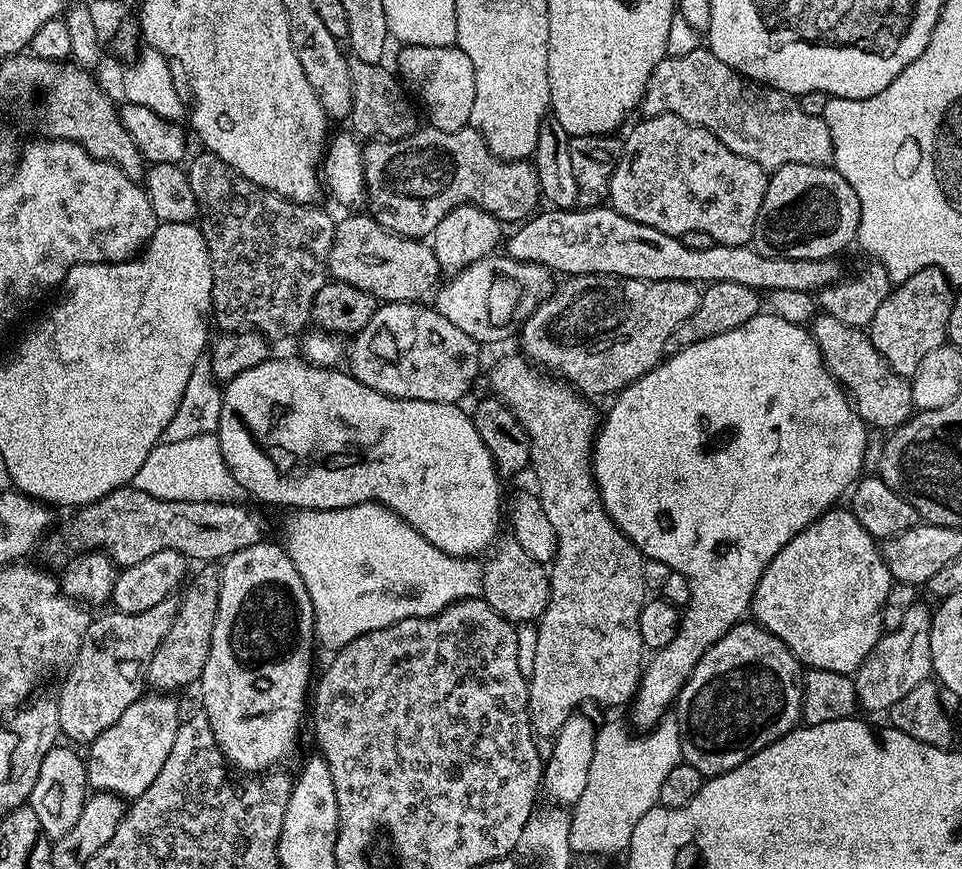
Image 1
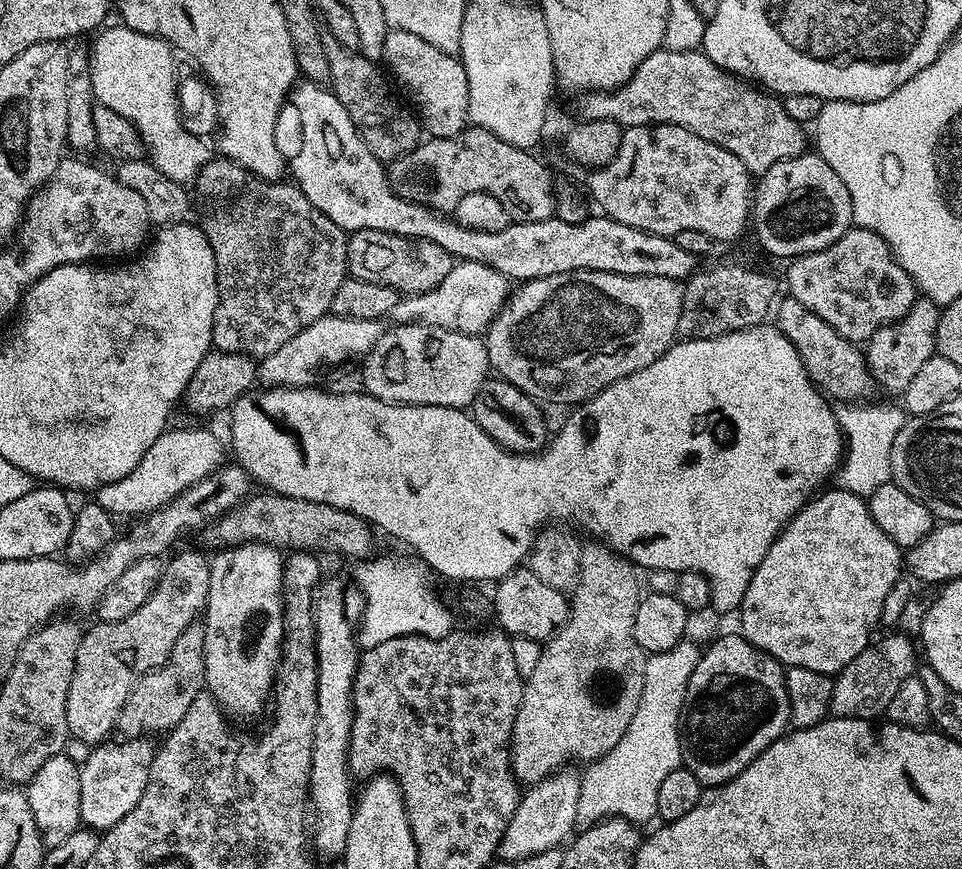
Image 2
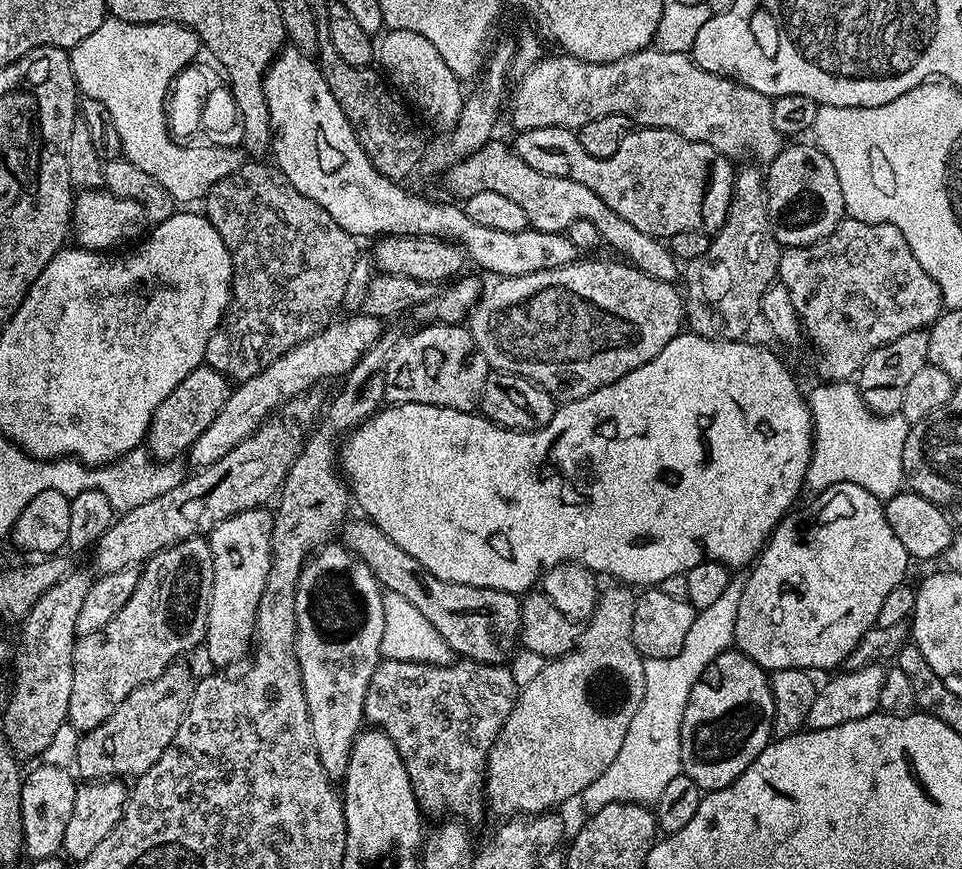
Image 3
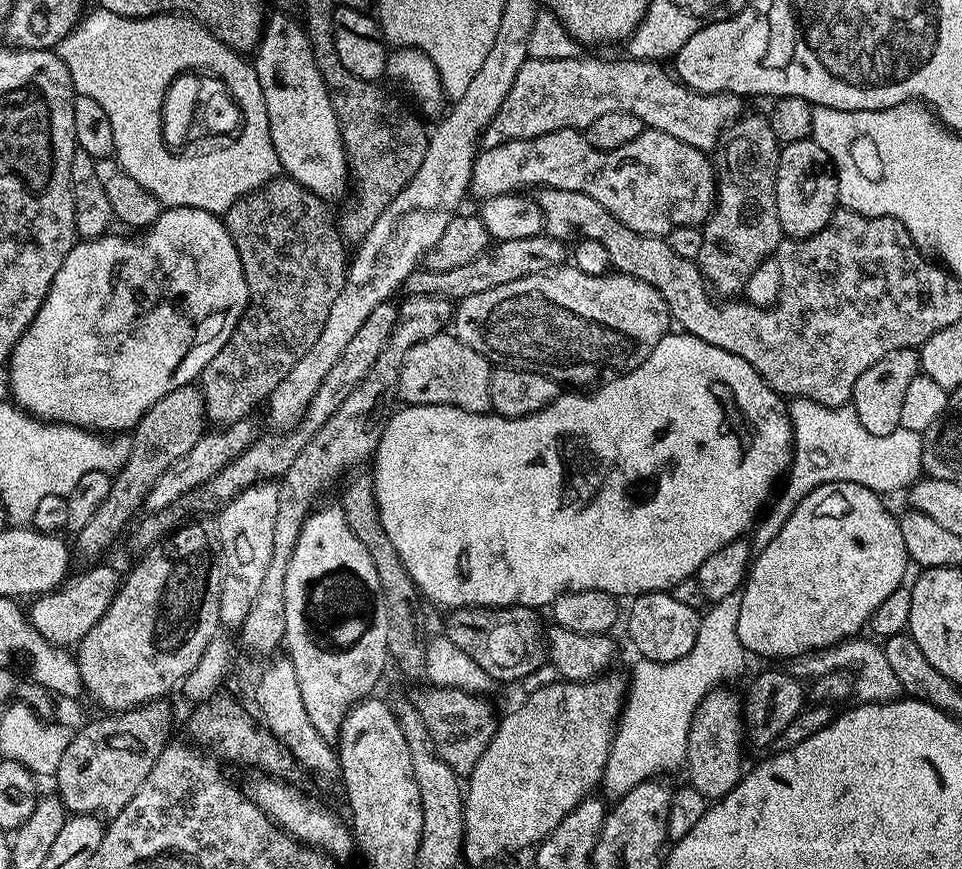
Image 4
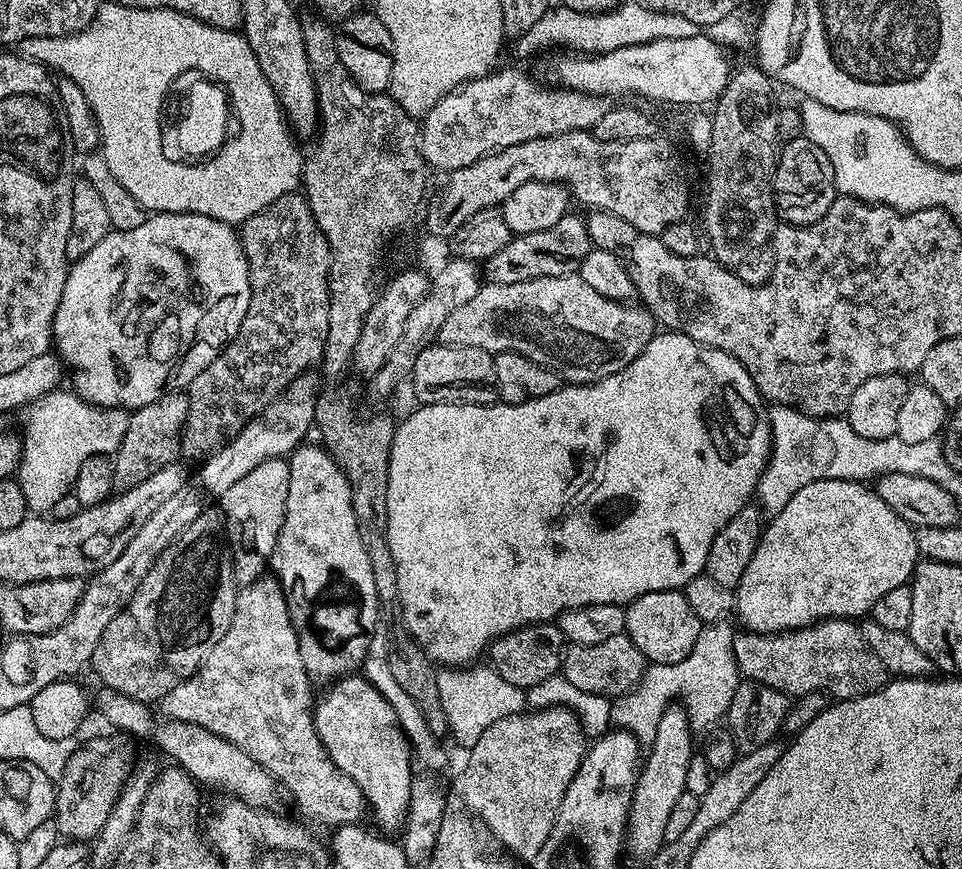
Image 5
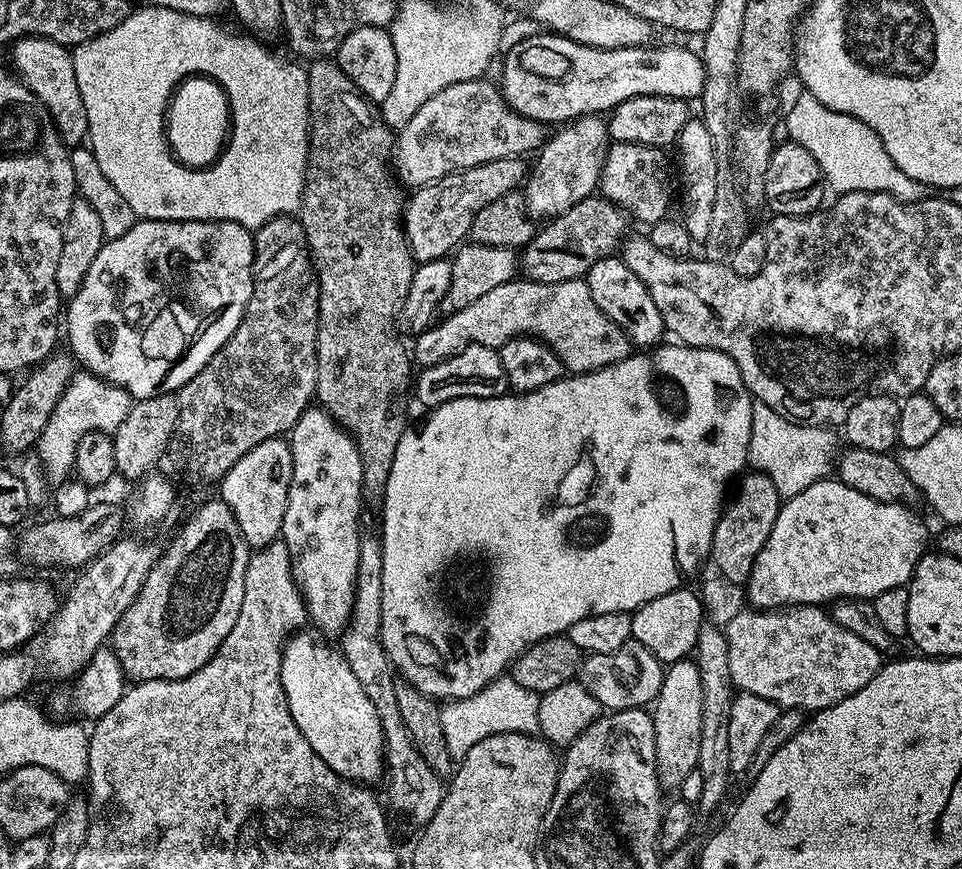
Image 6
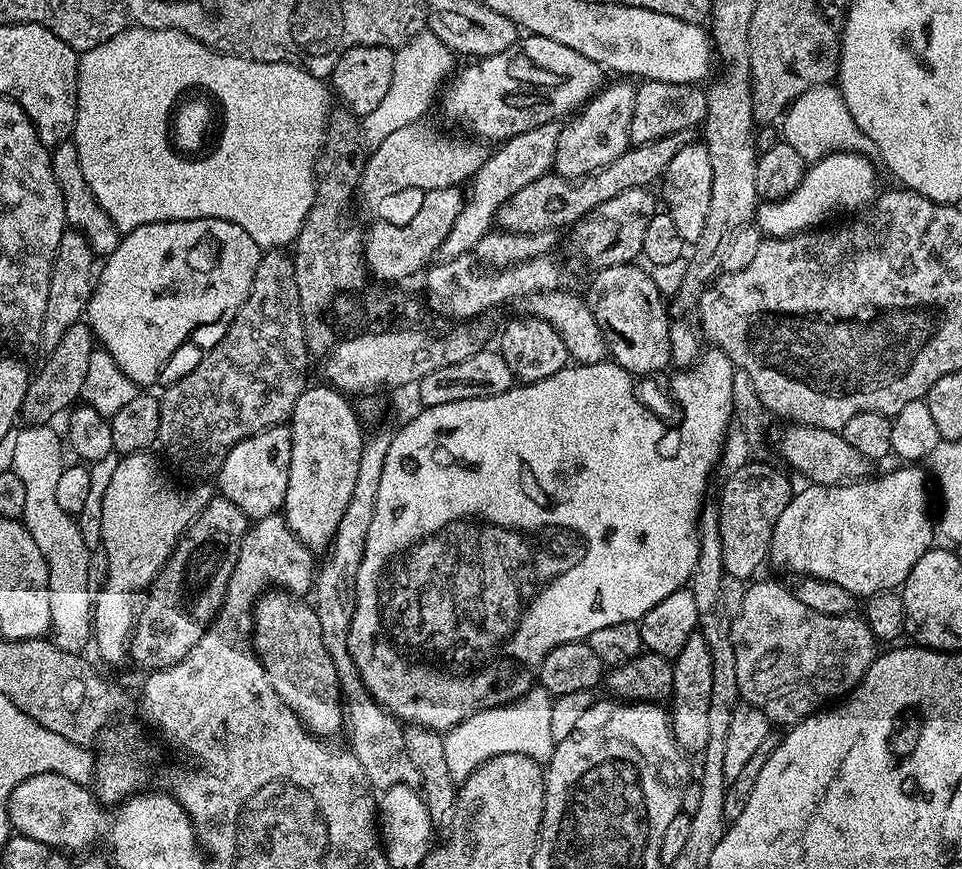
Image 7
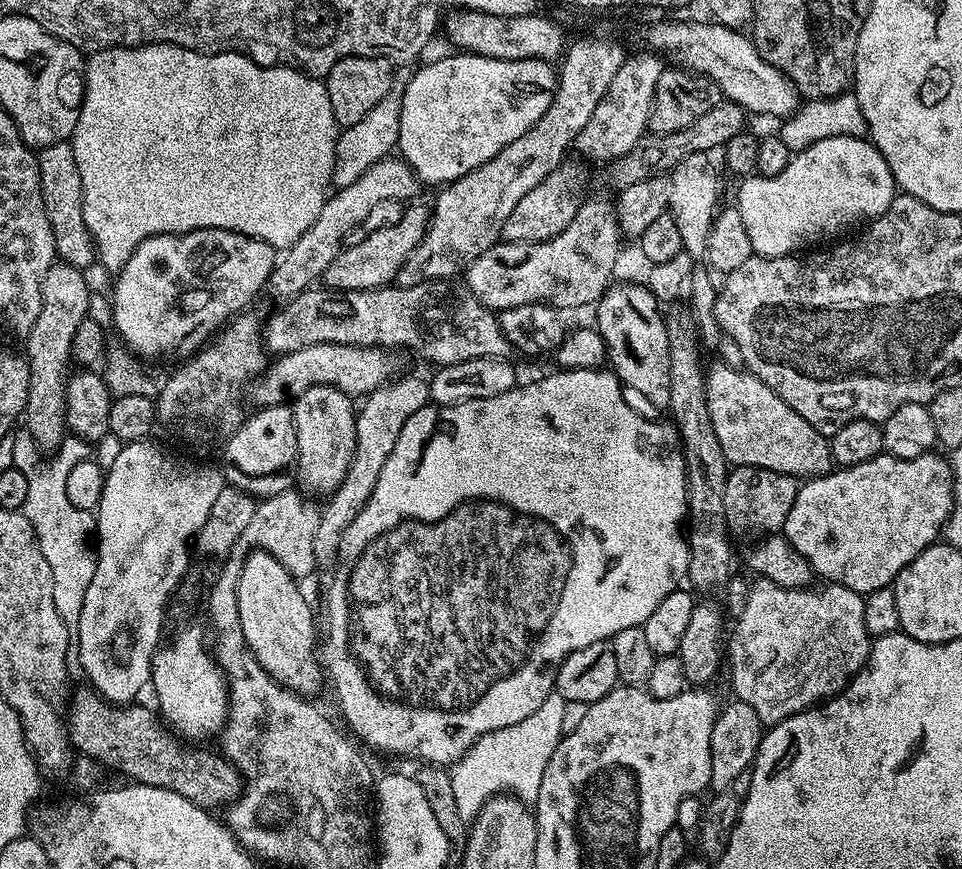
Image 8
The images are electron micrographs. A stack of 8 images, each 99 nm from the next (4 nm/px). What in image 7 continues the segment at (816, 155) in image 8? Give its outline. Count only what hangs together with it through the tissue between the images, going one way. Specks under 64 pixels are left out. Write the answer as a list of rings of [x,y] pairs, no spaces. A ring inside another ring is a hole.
[[[829,152],[805,171],[802,182],[784,200],[761,203],[754,217],[765,237],[793,236],[835,221],[843,212],[855,213],[872,203],[878,195],[876,168],[859,152]]]

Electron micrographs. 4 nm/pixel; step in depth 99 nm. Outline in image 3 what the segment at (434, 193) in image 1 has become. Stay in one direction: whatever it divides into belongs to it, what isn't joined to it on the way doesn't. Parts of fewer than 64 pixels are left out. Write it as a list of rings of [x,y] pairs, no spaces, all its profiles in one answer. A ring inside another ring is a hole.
[[[493,138],[483,144],[477,152],[452,164],[443,173],[448,188],[456,198],[467,198],[474,194],[482,194],[486,190],[494,190],[494,194],[502,194],[518,202],[518,206],[526,214],[529,225],[543,232],[567,233],[568,227],[579,220],[589,220],[598,226],[598,234],[605,245],[617,248],[623,259],[639,272],[650,274],[659,280],[675,281],[678,276],[678,261],[673,256],[663,239],[642,234],[638,226],[630,226],[626,218],[618,218],[594,190],[582,186],[582,182],[574,182],[570,178],[554,178],[550,174],[542,174],[534,170],[534,166],[526,166],[522,158],[518,158],[515,147],[499,144]]]

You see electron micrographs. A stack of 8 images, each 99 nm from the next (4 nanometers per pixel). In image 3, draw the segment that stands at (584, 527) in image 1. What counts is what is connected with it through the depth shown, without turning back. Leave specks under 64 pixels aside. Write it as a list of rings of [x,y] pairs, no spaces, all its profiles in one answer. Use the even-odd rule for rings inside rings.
[[[601,591],[600,601],[596,604],[594,614],[583,625],[580,633],[580,640],[576,647],[564,656],[556,660],[548,660],[542,666],[542,670],[535,676],[534,682],[530,686],[519,689],[516,705],[506,718],[506,726],[498,734],[495,746],[492,747],[488,755],[488,774],[486,777],[486,804],[489,809],[492,808],[500,818],[530,817],[537,814],[547,813],[549,810],[556,810],[559,804],[564,804],[567,800],[579,797],[614,762],[618,750],[622,750],[622,741],[626,739],[626,730],[630,730],[630,722],[634,719],[634,714],[638,714],[638,706],[642,706],[642,694],[646,690],[646,674],[644,673],[645,657],[640,655],[640,651],[634,646],[632,637],[632,623],[634,622],[634,606],[636,605],[636,596],[628,592],[607,592]]]

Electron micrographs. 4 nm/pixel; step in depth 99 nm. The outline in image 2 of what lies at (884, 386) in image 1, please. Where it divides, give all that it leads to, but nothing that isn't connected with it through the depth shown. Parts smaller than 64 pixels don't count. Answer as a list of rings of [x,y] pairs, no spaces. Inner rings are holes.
[[[789,295],[775,305],[774,324],[782,334],[786,334],[786,338],[790,338],[794,350],[798,350],[798,358],[802,358],[802,366],[808,371],[808,377],[821,392],[838,402],[864,402],[871,397],[868,395],[874,389],[874,381],[867,355],[859,343],[842,338],[834,326],[822,322],[814,310],[806,310],[802,302]]]

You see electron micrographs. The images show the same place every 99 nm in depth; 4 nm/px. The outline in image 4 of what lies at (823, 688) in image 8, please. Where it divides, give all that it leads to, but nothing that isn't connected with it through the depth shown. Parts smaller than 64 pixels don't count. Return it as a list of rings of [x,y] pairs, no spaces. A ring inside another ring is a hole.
[[[860,639],[843,640],[840,644],[810,652],[807,656],[797,656],[791,661],[791,671],[800,678],[805,678],[804,676],[817,678],[830,674],[831,671],[854,673],[855,699],[865,704],[888,704],[892,700],[901,699],[902,689],[898,677],[890,667],[890,661],[886,658],[883,647],[875,639]]]

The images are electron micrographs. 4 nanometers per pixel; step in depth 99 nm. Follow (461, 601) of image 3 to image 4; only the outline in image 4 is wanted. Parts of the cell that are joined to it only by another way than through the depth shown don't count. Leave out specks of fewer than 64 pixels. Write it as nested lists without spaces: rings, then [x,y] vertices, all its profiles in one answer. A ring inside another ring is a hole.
[[[534,608],[456,610],[449,615],[452,617],[448,620],[446,635],[450,642],[454,642],[454,646],[458,646],[462,654],[470,654],[470,658],[474,658],[474,662],[478,662],[478,666],[486,670],[486,674],[493,682],[500,680],[523,682],[530,674],[534,674],[534,670],[538,670],[538,666],[545,664],[548,655],[546,628],[545,625],[540,625],[540,615],[541,613]]]

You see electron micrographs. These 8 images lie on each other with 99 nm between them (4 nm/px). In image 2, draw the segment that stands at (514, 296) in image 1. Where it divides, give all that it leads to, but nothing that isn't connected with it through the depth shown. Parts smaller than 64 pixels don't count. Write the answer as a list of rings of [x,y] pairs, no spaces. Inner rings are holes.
[[[462,260],[453,263],[450,274],[446,274],[434,290],[413,296],[401,295],[386,320],[389,325],[425,324],[444,328],[447,332],[480,336],[487,333],[488,327],[508,301],[511,290],[508,277],[498,274],[492,267],[482,266],[482,262]]]

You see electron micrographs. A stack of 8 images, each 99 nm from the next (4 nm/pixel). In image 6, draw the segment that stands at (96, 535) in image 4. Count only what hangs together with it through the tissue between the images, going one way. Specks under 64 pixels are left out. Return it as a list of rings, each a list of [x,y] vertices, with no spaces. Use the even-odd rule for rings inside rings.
[[[148,394],[137,399],[132,405],[130,414],[122,421],[122,426],[111,433],[114,442],[114,462],[117,473],[128,480],[143,481],[147,472],[156,468],[159,460],[165,459],[168,443],[178,422],[178,400],[172,394]]]

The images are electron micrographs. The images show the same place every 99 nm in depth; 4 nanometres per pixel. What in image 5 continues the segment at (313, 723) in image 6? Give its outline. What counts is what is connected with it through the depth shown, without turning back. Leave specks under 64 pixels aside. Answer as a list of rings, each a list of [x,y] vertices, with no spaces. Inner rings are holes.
[[[349,674],[327,685],[328,693],[314,704],[314,723],[322,746],[332,761],[362,790],[367,807],[376,818],[375,827],[384,834],[396,834],[404,827],[410,806],[410,782],[412,781],[412,749],[404,737],[402,726],[386,698],[374,690],[374,686],[363,675]]]

